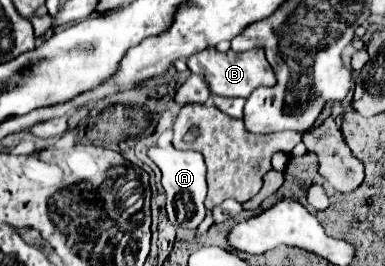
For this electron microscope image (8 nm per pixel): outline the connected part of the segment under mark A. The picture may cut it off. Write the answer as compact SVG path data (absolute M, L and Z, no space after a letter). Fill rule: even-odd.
M172 145L168 147L150 147L148 157L158 165L162 173L162 187L166 193L166 211L172 225L196 229L206 215L204 197L206 197L206 165L200 153L196 151L180 151Z

